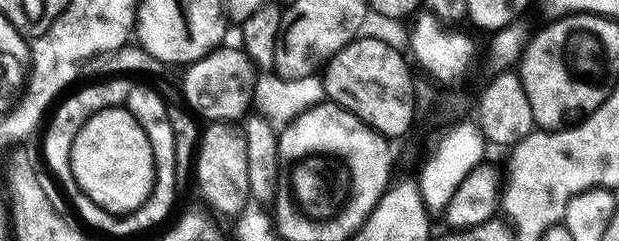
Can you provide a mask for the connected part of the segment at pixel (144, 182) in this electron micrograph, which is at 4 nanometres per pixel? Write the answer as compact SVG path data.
M128 107L99 110L99 114L92 116L75 134L75 142L71 146L71 170L75 174L75 182L85 191L87 198L91 198L91 202L114 214L133 212L147 202L155 178L153 151L151 142L147 142L145 128L135 122Z

